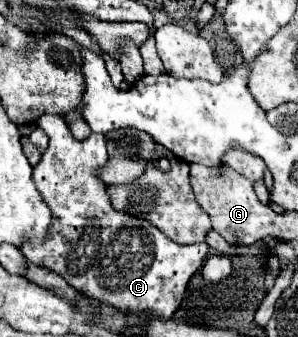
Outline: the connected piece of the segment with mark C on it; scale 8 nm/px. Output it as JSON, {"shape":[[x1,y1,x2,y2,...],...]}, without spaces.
{"shape":[[44,114,36,124,50,138,46,152,34,166,34,182,52,212,52,224,48,228,50,232,46,232,44,242,36,246,28,246,24,242,20,246,20,252,26,256,26,260,60,274,72,288,78,288,78,292,90,298,106,300,108,304,114,304,124,312,152,312,164,318,172,316,184,298,188,280,202,266,204,258,207,258,208,246,204,242,192,245,176,244,146,220,116,212,110,206,106,186,96,178,96,170,106,164,108,156,104,134,90,134,90,138,82,142,74,140,70,130,66,128,64,118,54,114]]}

